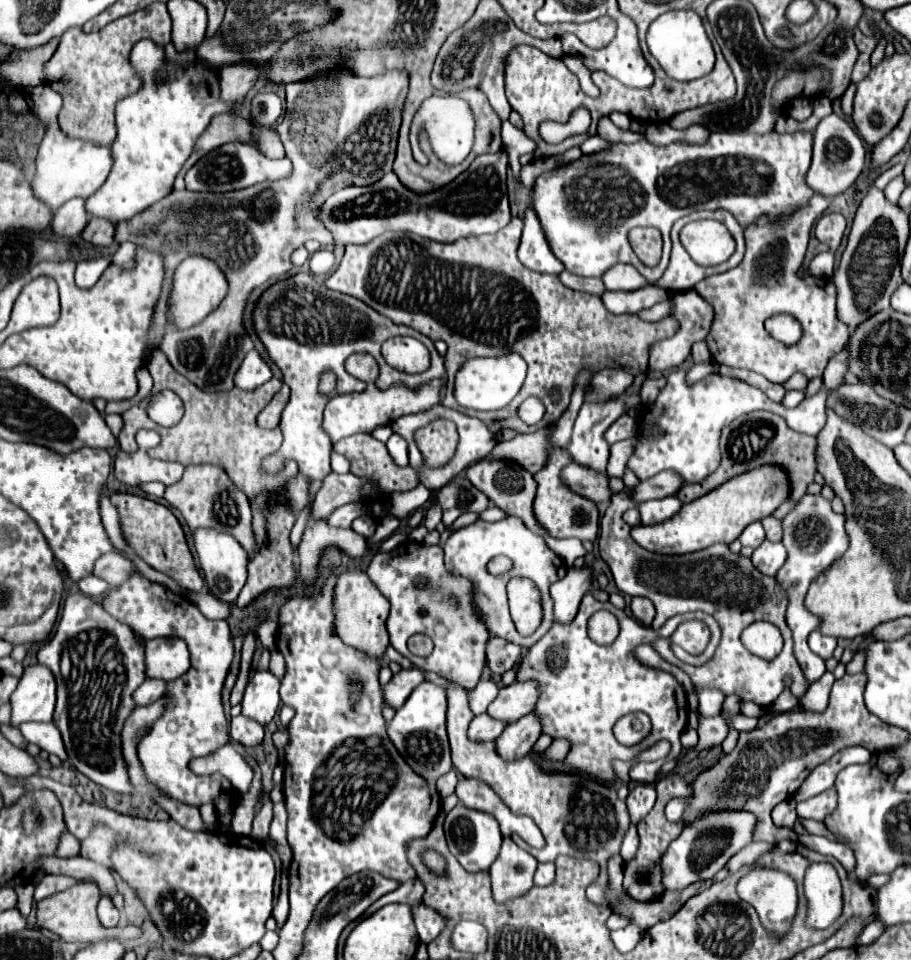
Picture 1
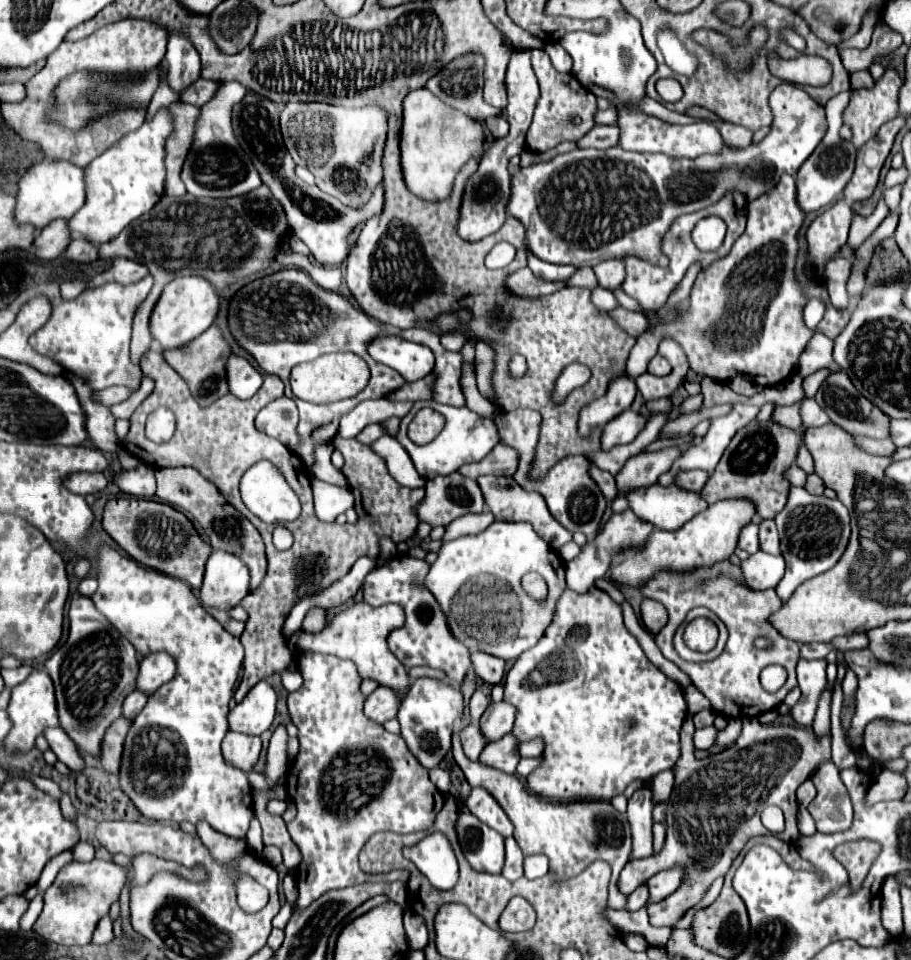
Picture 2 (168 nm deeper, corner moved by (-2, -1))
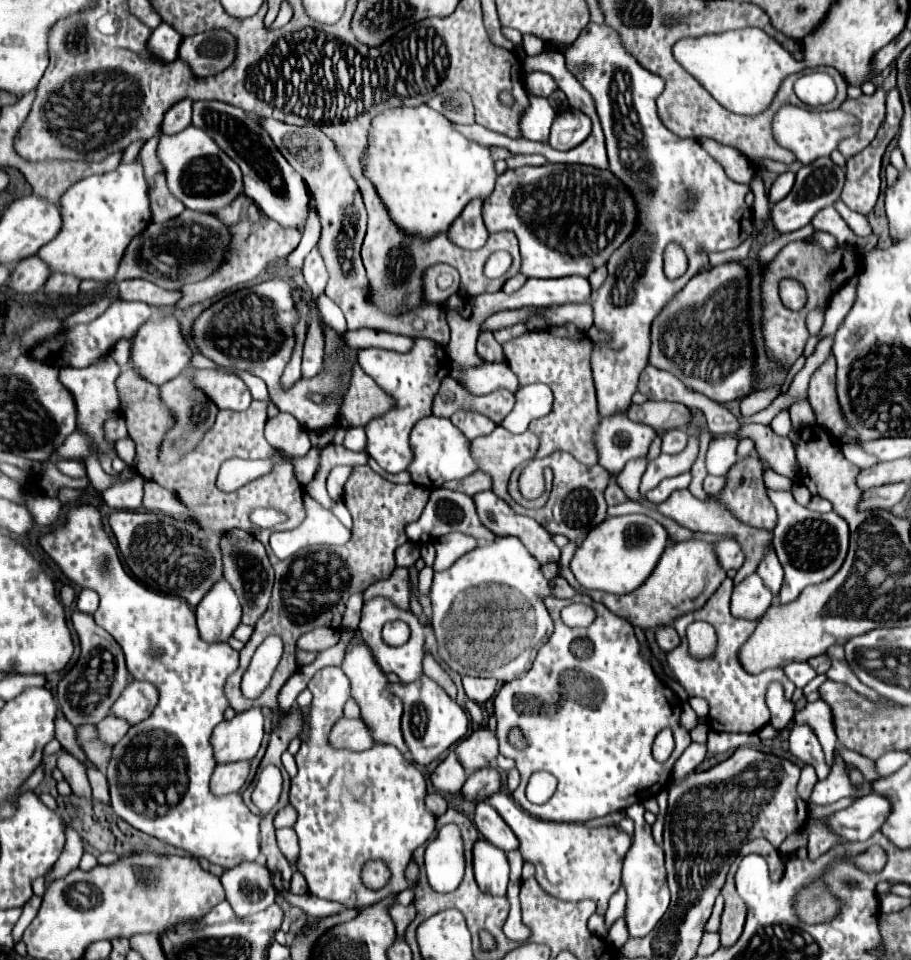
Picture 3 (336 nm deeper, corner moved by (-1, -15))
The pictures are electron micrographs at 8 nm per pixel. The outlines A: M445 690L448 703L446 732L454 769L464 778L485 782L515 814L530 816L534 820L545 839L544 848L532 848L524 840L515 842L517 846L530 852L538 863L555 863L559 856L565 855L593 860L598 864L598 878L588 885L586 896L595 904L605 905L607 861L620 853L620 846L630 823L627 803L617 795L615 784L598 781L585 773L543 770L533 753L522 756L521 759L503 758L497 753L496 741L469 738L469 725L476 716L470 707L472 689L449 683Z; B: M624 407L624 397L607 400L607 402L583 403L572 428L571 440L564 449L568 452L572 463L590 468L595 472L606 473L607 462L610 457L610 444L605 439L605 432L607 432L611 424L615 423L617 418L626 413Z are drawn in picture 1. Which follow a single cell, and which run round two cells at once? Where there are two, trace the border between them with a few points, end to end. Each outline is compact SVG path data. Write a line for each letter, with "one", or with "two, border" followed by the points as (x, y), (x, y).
A: one
B: one

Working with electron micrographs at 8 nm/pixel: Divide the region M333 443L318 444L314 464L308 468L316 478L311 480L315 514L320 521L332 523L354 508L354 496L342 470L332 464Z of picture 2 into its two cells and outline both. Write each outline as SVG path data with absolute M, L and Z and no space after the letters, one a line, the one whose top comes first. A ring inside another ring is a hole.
M332 442L318 444L316 449L314 449L314 464L308 468L308 471L312 473L316 479L327 482L328 484L347 487L348 482L342 470L332 464L332 450Z
M319 479L311 480L315 514L320 521L332 523L354 508L354 496L350 488L328 484Z

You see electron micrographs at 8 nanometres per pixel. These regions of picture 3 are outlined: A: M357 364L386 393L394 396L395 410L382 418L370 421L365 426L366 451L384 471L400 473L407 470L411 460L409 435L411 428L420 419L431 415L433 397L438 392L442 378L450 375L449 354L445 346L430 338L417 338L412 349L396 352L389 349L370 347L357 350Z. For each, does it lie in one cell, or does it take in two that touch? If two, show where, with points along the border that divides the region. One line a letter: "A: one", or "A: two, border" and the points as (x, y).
A: one

